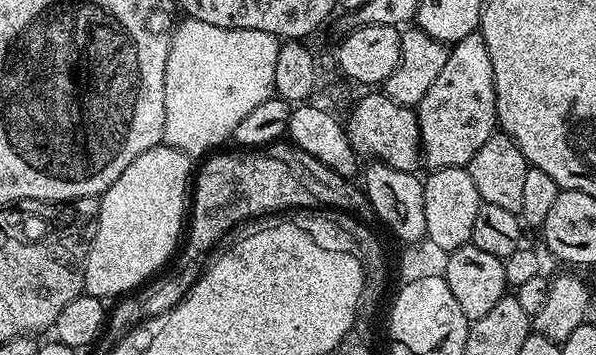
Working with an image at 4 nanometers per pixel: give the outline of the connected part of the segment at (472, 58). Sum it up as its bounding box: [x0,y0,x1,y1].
[415,33,498,171]

